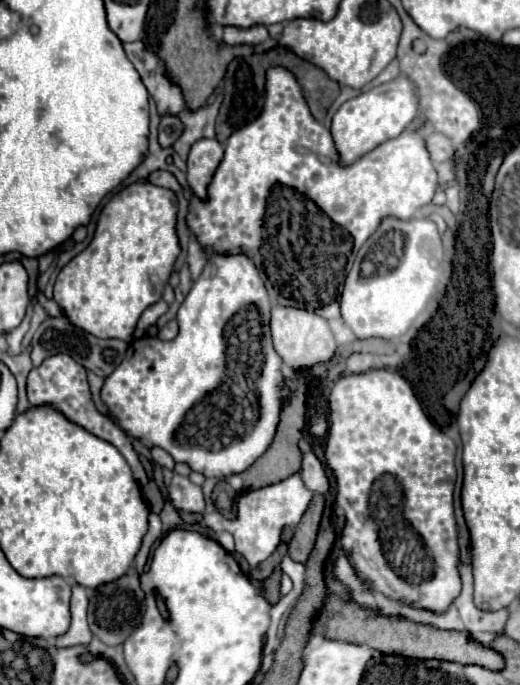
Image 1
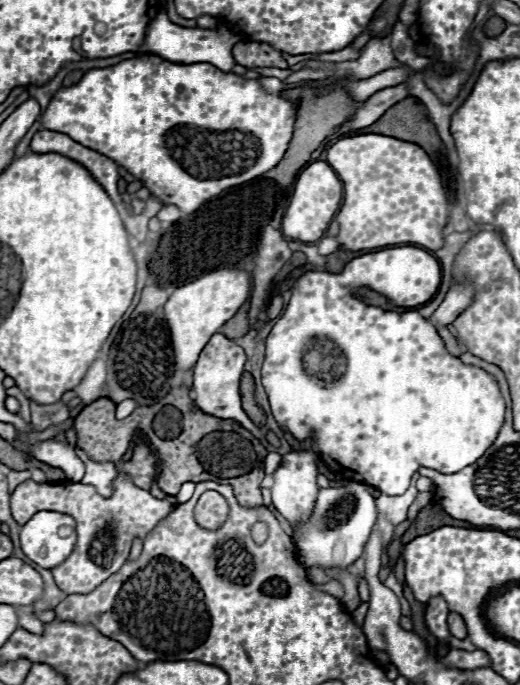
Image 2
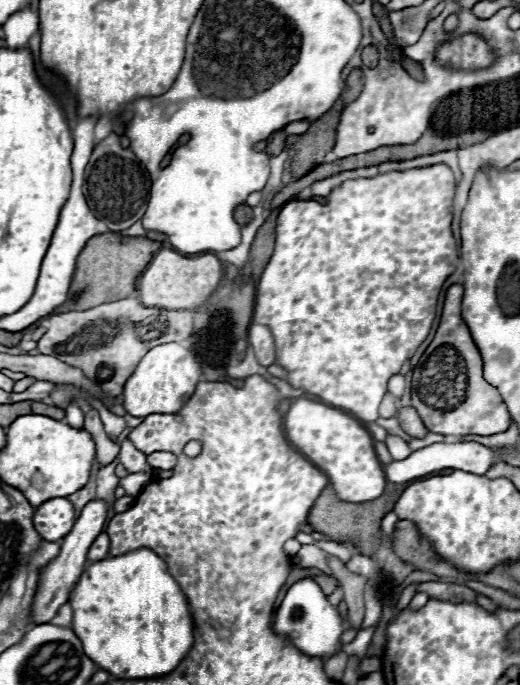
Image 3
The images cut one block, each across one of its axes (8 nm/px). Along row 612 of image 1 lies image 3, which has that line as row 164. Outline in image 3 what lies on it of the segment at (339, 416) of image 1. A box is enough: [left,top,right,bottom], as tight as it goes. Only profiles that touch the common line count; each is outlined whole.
[252,164,458,422]

